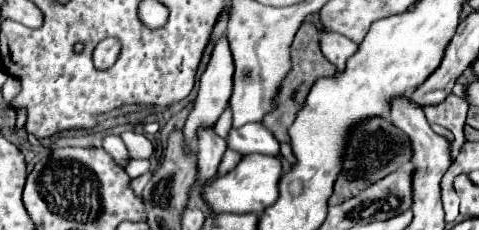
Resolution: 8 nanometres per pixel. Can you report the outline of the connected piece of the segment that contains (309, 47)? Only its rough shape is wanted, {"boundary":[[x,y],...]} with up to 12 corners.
{"boundary":[[305,20],[291,44],[291,70],[261,124],[289,142],[287,128],[311,84],[337,72]]}

